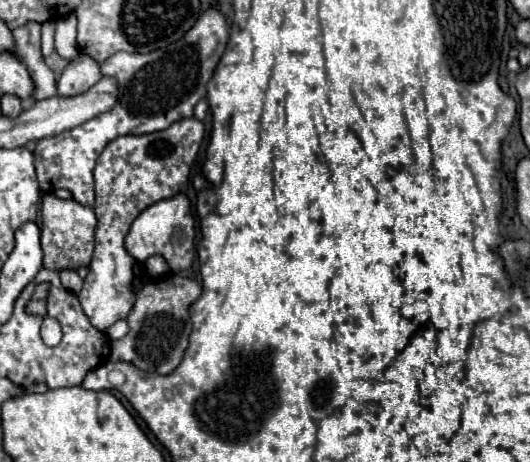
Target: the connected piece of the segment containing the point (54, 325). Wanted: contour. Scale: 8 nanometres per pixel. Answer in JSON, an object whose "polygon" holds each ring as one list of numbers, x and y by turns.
{"polygon":[[49,316,43,318,40,334,47,346,57,346,61,342,61,326,55,318]]}

